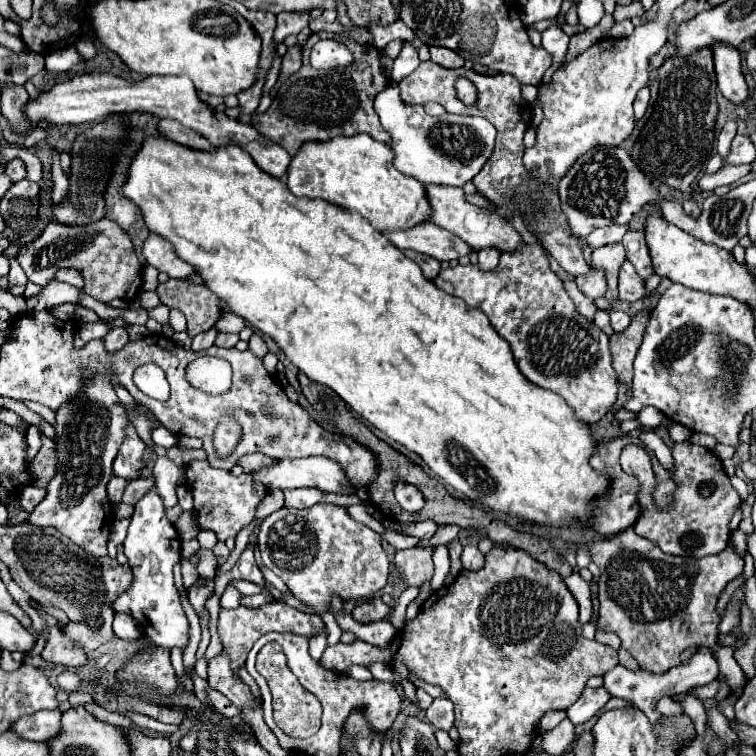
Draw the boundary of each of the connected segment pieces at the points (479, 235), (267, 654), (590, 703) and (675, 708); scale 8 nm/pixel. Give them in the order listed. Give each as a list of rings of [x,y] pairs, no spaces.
[[[427,185],[427,201],[431,205],[431,221],[447,231],[451,231],[453,235],[461,237],[463,241],[467,241],[473,249],[485,249],[485,247],[495,247],[499,251],[513,251],[519,247],[521,237],[515,231],[513,223],[507,223],[499,213],[489,211],[489,209],[481,209],[477,205],[471,205],[465,201],[465,193],[461,187],[451,187],[451,185]]]
[[[271,641],[259,651],[257,671],[269,683],[269,689],[271,689],[271,695],[273,695],[273,717],[275,717],[277,727],[291,737],[311,737],[311,735],[315,735],[321,727],[321,703],[297,683],[293,671],[285,663],[285,655],[283,655],[283,649],[279,647],[279,643]]]
[[[585,687],[585,691],[581,693],[581,697],[567,709],[567,719],[573,725],[581,725],[585,721],[589,721],[599,709],[603,709],[603,705],[609,701],[611,697],[607,695],[605,687],[599,689],[589,689]]]
[[[661,697],[657,702],[657,710],[664,716],[674,716],[683,713],[683,709],[680,704],[673,701],[671,697]]]

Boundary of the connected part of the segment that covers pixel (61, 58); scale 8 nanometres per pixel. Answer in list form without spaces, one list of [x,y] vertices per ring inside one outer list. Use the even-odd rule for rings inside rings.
[[[75,47],[59,49],[59,51],[53,51],[51,55],[45,57],[45,69],[51,73],[63,73],[63,71],[69,71],[79,59],[81,57]]]

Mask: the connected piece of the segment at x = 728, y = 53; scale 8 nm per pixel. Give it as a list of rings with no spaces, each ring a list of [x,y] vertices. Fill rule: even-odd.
[[[717,41],[711,45],[711,51],[713,51],[713,59],[715,59],[717,85],[719,85],[721,93],[737,105],[747,103],[749,87],[747,87],[743,71],[741,71],[739,51],[727,43],[717,43]]]

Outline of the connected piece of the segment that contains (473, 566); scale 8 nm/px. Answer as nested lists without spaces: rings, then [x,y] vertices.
[[[465,545],[461,561],[463,561],[463,569],[477,571],[477,569],[481,569],[485,565],[485,555],[475,545]]]

